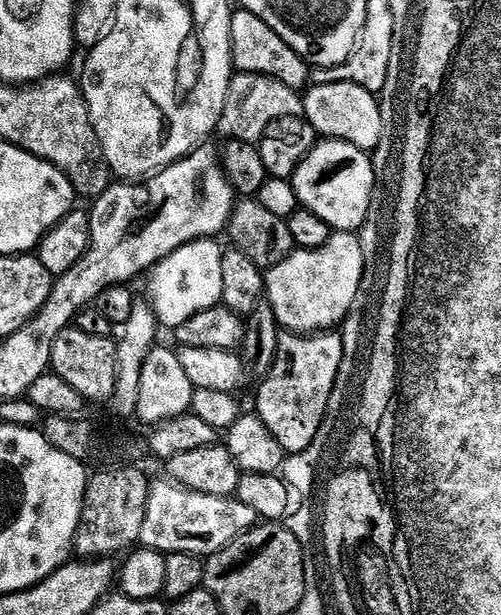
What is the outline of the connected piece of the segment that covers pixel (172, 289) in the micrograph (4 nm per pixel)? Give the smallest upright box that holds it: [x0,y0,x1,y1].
[153,239,224,331]

